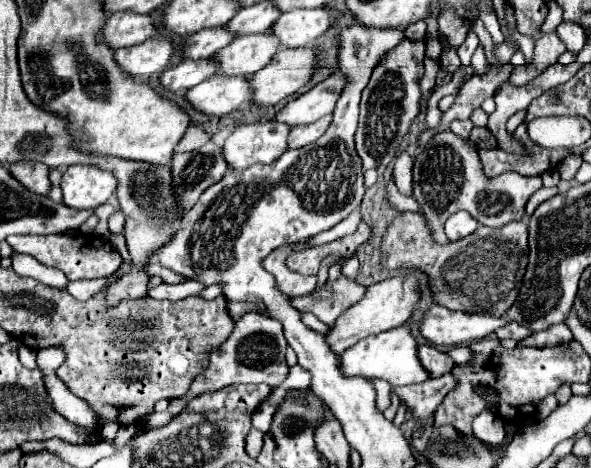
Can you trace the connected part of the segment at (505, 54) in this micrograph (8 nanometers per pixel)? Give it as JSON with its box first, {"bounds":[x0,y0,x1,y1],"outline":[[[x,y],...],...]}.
{"bounds":[494,41,515,64],"outline":[[[505,41],[502,44],[496,45],[494,48],[494,54],[502,64],[509,63],[514,53],[515,48],[508,45]]]}

